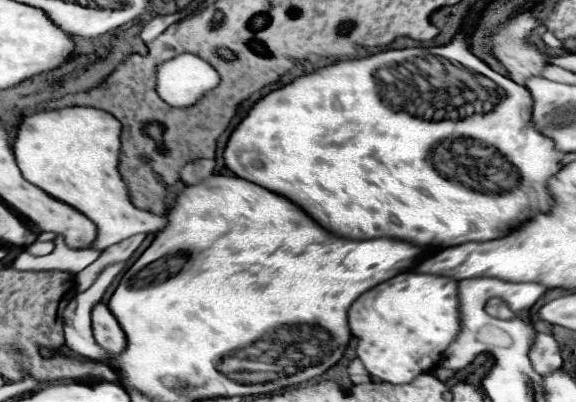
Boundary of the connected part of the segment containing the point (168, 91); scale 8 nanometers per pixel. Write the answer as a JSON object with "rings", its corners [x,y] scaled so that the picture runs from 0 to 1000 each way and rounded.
{"rings":[[[323,132],[274,167],[274,236],[299,266],[330,266],[378,211],[378,182],[354,147]]]}

